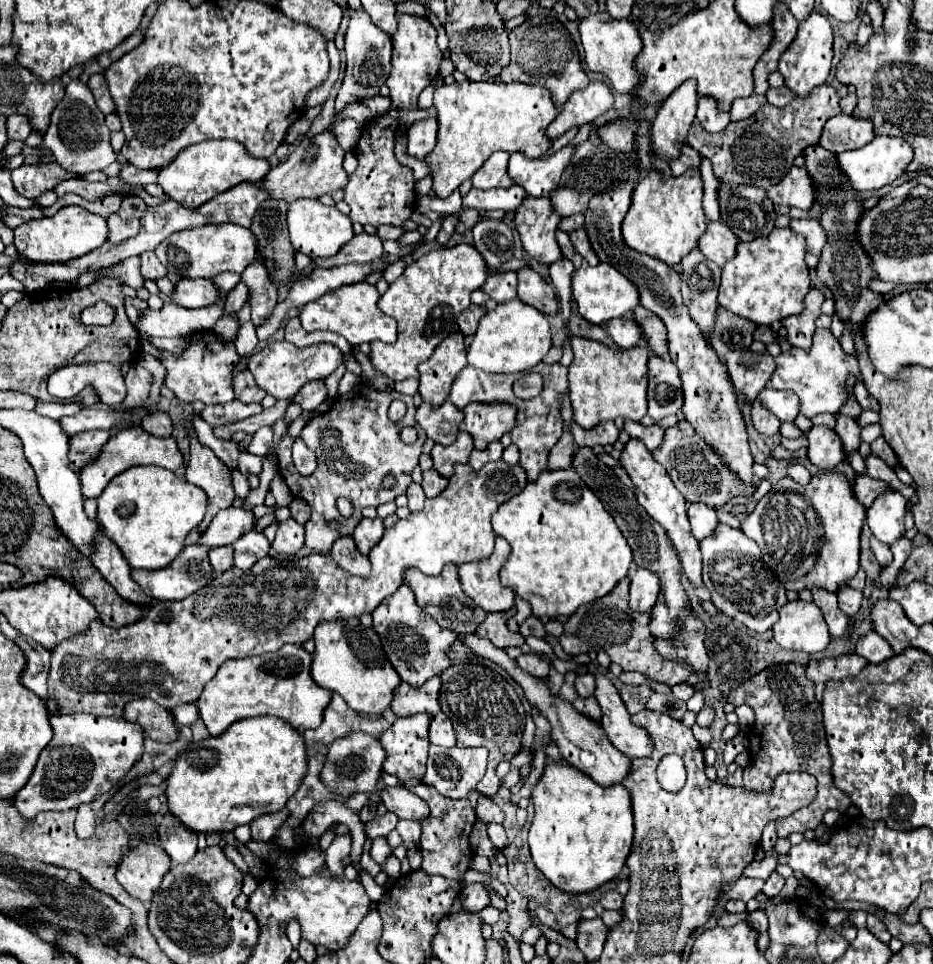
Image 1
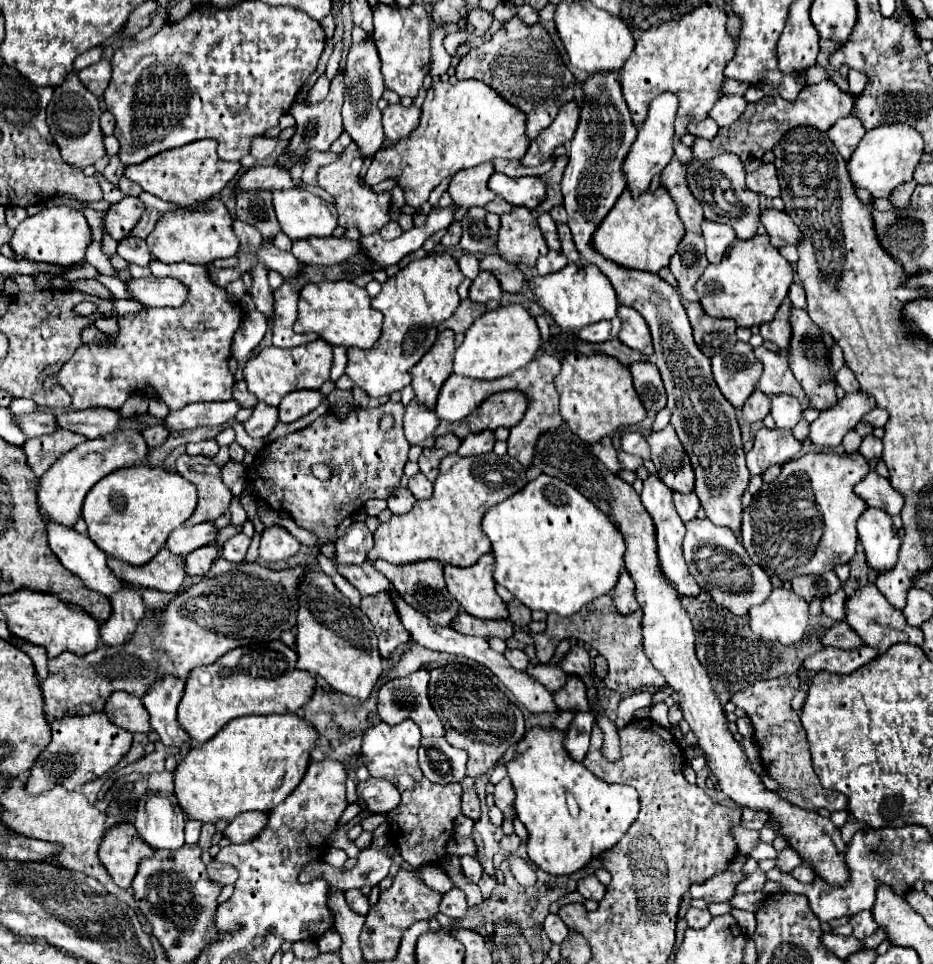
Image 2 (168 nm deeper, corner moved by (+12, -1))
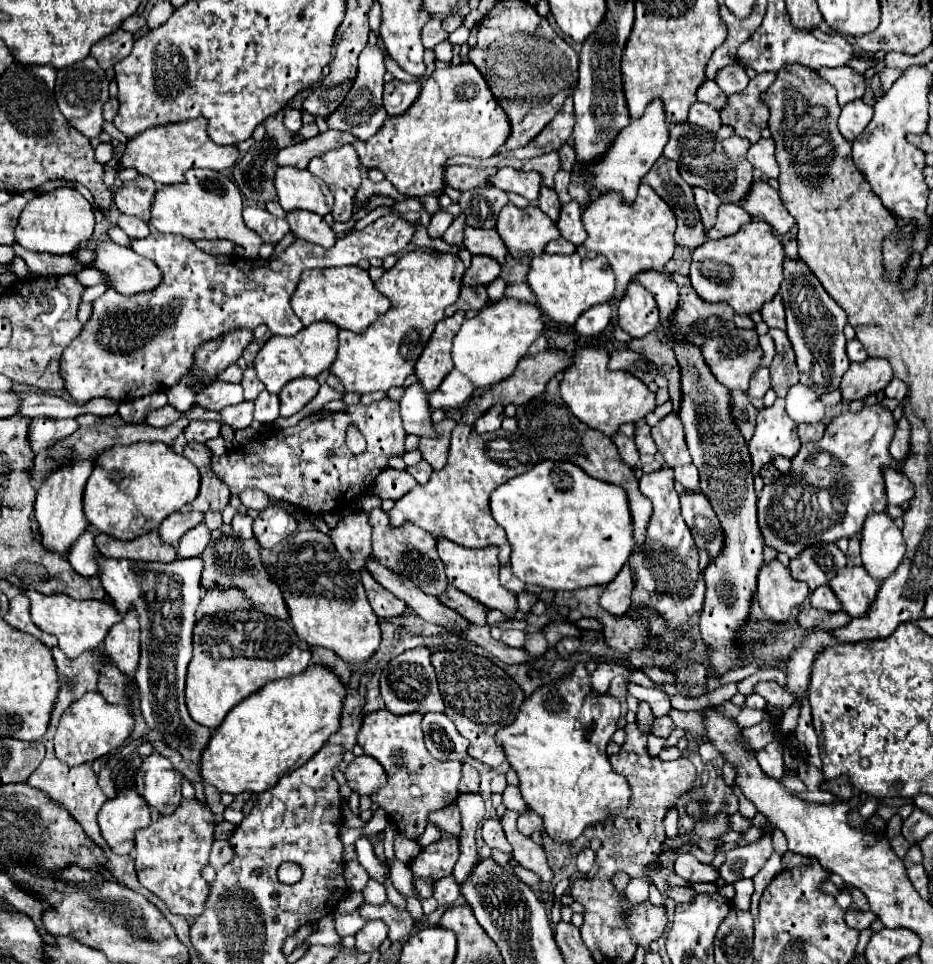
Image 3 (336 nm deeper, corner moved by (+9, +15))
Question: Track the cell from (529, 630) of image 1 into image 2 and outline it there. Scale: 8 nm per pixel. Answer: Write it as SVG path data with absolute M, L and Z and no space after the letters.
M512 600L512 602L508 604L508 608L510 608L510 622L512 622L514 626L522 628L522 626L526 626L526 624L530 624L530 622L532 622L530 610L528 610L528 608L524 608L518 600Z

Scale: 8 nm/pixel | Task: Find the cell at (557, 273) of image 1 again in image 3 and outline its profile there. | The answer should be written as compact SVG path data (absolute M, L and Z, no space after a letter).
M557 238L555 242L549 242L545 248L547 254L573 254L575 246L571 242L567 242L565 238Z

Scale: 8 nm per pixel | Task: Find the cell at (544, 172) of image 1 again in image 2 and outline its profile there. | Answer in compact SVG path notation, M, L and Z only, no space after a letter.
M496 172L490 180L488 186L508 200L512 206L526 206L534 210L546 196L544 180L540 176L524 176L524 178L510 178L506 174Z

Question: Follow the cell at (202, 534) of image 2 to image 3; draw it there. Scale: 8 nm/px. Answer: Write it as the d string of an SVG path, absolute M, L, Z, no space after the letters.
M195 510L193 512L185 512L185 514L183 512L173 512L171 516L167 516L167 520L163 520L163 524L159 524L157 532L159 532L163 542L175 546L179 542L179 538L187 530L195 528L201 522L203 522L203 514L201 512L195 512Z

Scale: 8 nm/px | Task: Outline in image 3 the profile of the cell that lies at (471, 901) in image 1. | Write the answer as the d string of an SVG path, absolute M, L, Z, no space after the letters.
M445 876L443 880L435 880L433 882L433 898L441 904L441 906L451 906L457 902L459 898L459 884L455 882L453 876Z

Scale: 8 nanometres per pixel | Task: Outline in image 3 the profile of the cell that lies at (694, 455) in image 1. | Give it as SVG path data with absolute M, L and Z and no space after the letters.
M671 412L661 422L657 422L657 426L651 428L651 434L667 466L673 468L691 462L685 436L683 436L683 424L679 424L677 412Z

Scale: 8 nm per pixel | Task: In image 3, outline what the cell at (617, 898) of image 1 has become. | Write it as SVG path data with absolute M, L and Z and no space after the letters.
M585 848L585 850L581 850L579 856L577 856L577 870L579 870L581 874L585 874L585 872L591 870L593 862L595 862L595 852L593 852L591 848Z

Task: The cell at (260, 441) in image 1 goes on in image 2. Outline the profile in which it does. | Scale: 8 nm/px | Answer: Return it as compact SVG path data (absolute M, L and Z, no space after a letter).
M258 402L254 406L252 416L244 422L244 428L246 428L248 436L252 436L252 438L266 438L272 432L272 428L276 426L276 422L278 422L278 408Z

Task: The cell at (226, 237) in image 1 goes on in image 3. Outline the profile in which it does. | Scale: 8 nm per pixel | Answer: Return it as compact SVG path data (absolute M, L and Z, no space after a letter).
M187 170L183 184L163 186L157 190L151 208L151 224L163 234L183 234L193 242L203 238L231 240L247 250L249 257L245 257L246 260L255 260L264 242L245 226L241 216L241 200L239 188L225 174L215 170Z

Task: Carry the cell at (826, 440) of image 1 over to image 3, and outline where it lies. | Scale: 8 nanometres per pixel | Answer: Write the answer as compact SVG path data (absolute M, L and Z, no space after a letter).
M869 358L859 364L851 364L841 380L843 402L865 398L867 394L877 394L893 380L891 364L883 358Z

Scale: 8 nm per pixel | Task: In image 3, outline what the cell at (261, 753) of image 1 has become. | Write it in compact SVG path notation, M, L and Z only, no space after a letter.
M313 664L299 676L289 676L283 680L275 680L265 684L263 690L255 692L255 696L247 696L239 708L233 708L227 714L227 720L213 732L209 746L203 752L201 776L213 784L219 792L241 794L241 792L265 792L277 784L277 780L303 766L313 754L321 750L321 746L335 734L341 726L341 710L343 700L347 696L347 688L341 678L323 664Z

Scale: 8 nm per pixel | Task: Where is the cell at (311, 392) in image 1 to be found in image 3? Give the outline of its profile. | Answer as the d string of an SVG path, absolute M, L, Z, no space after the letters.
M299 378L291 380L279 394L281 400L281 416L293 416L301 412L311 398L319 392L319 382L315 378Z

